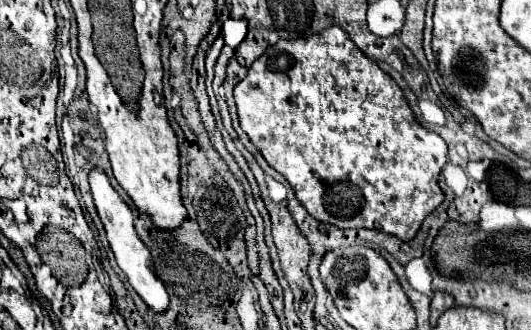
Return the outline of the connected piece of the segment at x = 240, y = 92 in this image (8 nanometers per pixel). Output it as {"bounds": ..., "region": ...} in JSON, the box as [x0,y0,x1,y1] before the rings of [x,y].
{"bounds":[235,26,447,240],"region":[[[329,26],[309,38],[279,40],[277,44],[273,44],[273,50],[265,50],[265,54],[253,62],[251,70],[247,72],[247,78],[243,82],[239,82],[239,86],[235,86],[235,100],[237,100],[241,128],[247,132],[251,142],[259,148],[259,152],[265,156],[265,160],[287,178],[287,182],[295,190],[295,196],[303,202],[307,212],[319,222],[333,224],[339,228],[371,228],[371,230],[381,230],[381,232],[393,234],[401,240],[411,240],[417,234],[417,230],[421,228],[423,220],[445,198],[445,194],[439,186],[439,174],[447,162],[445,140],[439,134],[435,134],[433,130],[427,130],[417,122],[413,110],[409,108],[409,104],[405,100],[403,90],[395,84],[395,80],[389,74],[385,74],[373,60],[369,60],[339,26]]]}

